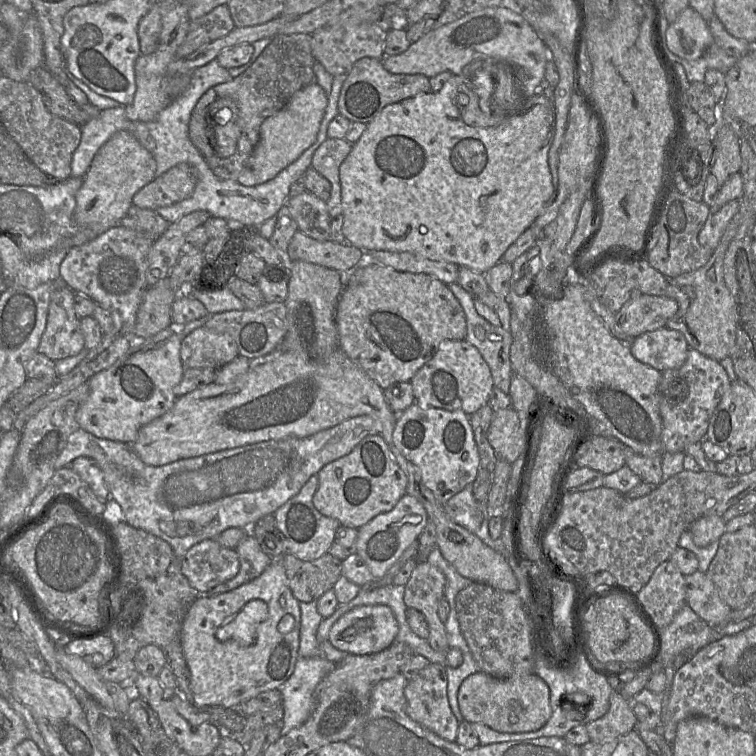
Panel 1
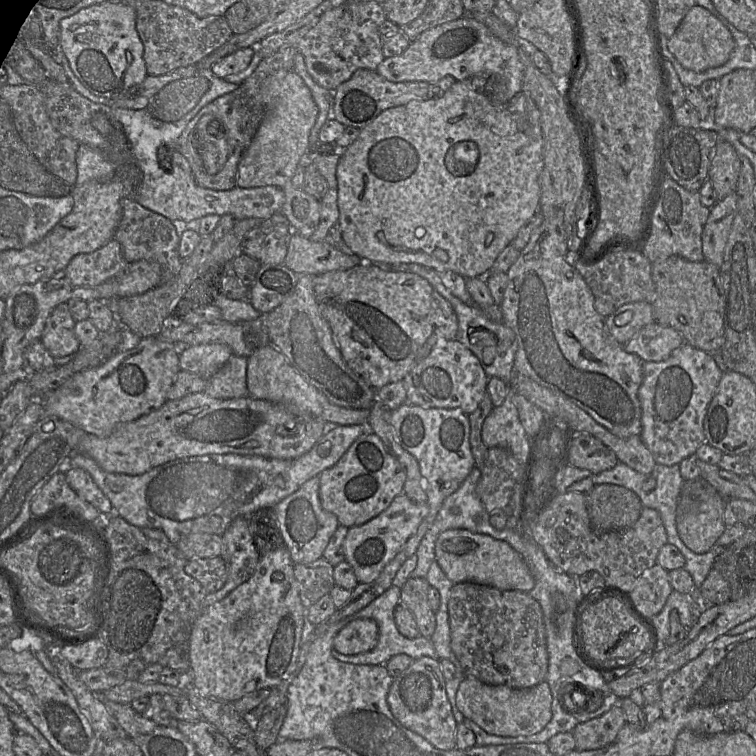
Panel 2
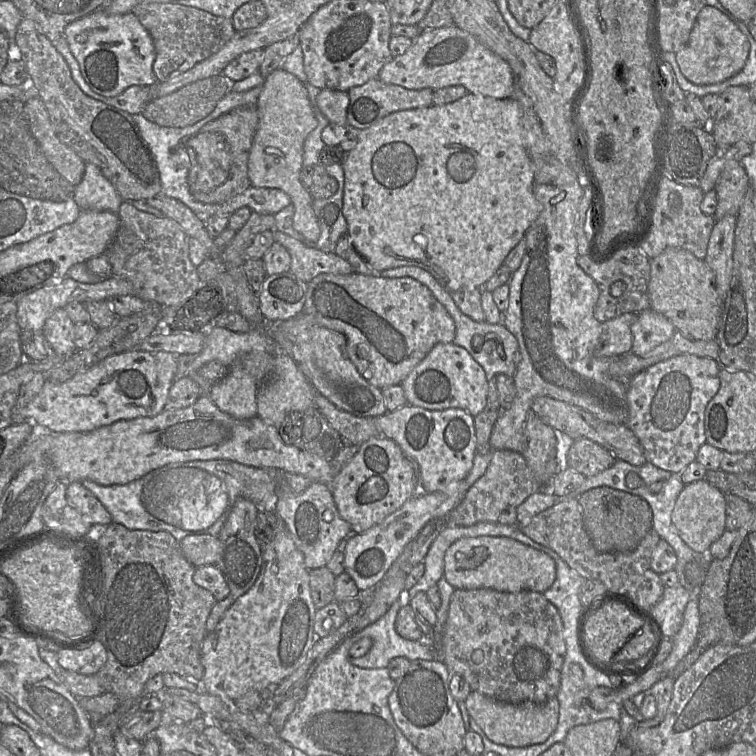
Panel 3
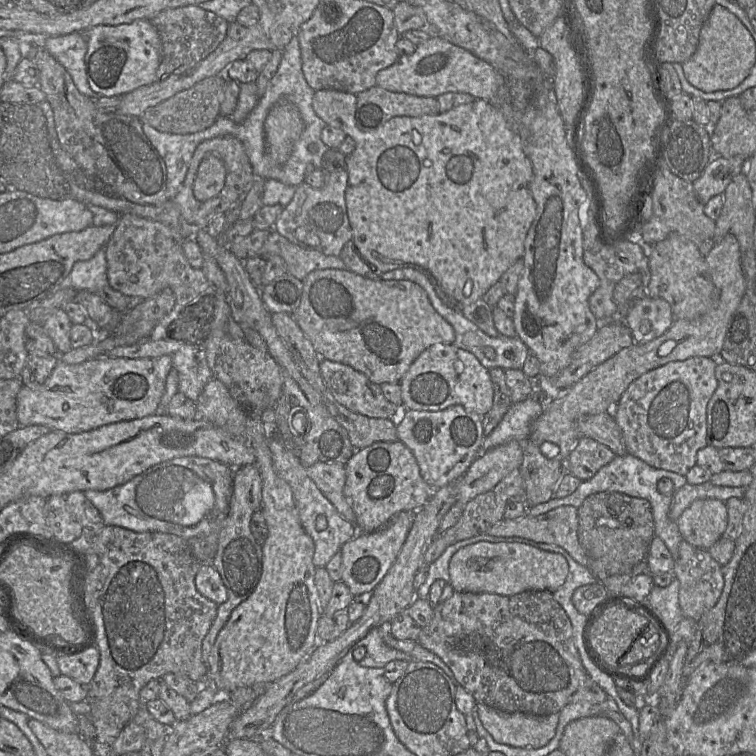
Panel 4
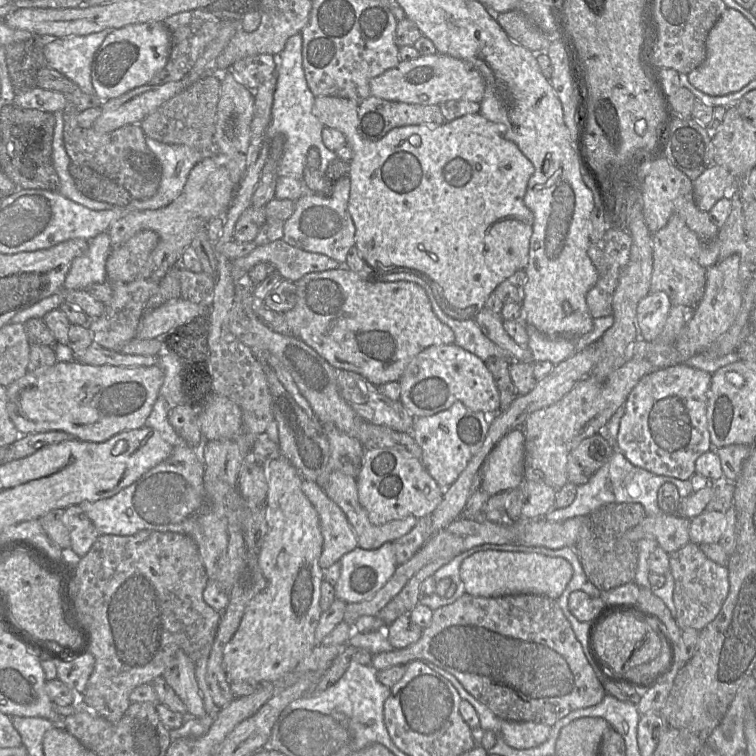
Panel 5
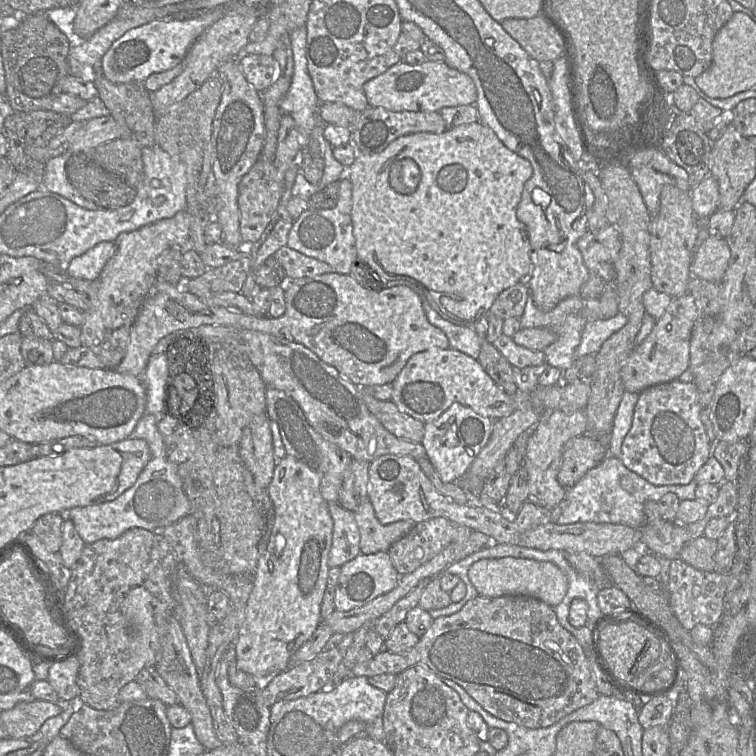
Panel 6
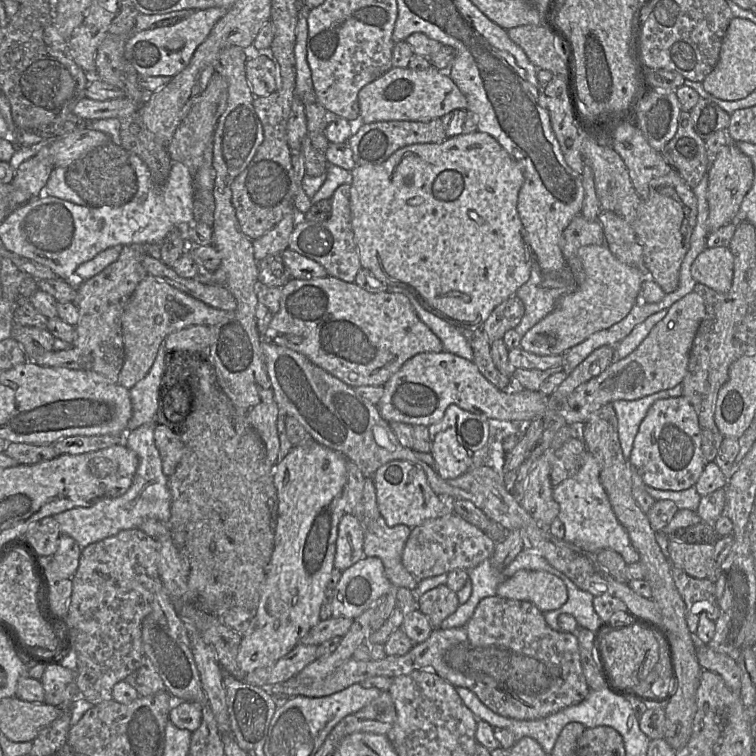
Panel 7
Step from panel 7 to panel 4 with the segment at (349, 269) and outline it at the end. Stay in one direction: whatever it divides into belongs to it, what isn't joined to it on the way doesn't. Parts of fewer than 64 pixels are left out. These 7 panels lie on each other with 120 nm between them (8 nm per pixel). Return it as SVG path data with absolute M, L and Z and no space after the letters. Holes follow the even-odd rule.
M341 169L328 173L328 181L323 188L315 189L306 183L297 186L294 197L284 207L273 226L273 230L302 248L315 249L328 256L340 256L344 245L352 240L352 228L345 201L347 184L348 172L346 169ZM300 226L309 227L318 234L320 238L319 246L306 246L295 237L295 230Z

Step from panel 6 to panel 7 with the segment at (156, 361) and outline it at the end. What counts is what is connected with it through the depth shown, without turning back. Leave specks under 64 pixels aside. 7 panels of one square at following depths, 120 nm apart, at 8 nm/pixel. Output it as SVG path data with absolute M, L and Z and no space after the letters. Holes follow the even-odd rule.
M160 346L156 359L148 374L131 389L132 416L127 431L135 430L144 424L153 424L160 402L160 385L165 372L167 349Z

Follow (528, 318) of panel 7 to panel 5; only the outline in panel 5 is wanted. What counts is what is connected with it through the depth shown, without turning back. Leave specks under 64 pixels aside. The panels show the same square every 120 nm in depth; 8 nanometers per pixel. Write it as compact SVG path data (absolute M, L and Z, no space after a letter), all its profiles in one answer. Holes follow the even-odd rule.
M525 325L529 340L527 348L533 361L549 361L556 365L577 351L576 337L557 336L550 338L540 333L534 326Z

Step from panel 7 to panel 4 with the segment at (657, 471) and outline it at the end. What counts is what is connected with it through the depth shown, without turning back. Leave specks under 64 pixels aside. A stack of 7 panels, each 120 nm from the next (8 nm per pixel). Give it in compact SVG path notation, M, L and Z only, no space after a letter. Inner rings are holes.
M692 357L669 362L634 380L612 408L612 414L623 435L627 454L652 467L685 476L696 465L697 452L707 443L707 405L717 389L715 371L719 358Z

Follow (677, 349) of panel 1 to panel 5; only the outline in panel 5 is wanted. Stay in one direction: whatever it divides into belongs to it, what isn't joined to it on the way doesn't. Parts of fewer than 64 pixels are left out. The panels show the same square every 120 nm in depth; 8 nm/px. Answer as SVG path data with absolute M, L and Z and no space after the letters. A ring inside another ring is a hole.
M651 292L641 299L636 310L639 338L647 342L654 341L661 333L671 307L665 292Z

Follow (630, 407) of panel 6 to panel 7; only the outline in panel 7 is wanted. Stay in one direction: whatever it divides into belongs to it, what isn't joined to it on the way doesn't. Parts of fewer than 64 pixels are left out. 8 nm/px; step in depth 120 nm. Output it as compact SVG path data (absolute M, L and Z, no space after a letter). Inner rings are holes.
M681 384L636 400L617 400L612 403L617 416L618 438L625 459L629 459L635 436L649 408L660 399L682 395Z

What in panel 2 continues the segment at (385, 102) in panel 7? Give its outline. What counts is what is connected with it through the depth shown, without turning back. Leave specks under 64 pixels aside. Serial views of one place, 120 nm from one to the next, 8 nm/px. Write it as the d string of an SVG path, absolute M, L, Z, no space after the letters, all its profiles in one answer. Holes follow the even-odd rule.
M469 15L424 31L399 56L385 58L377 72L390 82L423 81L434 84L446 76L463 81L474 76L490 76L484 89L494 97L505 92L506 103L522 91L523 64L517 48L490 34L488 29Z

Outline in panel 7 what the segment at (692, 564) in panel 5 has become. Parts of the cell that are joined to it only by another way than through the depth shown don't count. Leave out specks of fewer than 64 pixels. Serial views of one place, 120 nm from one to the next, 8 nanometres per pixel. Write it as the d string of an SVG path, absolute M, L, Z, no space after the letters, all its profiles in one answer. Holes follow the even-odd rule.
M672 566L671 574L685 603L686 623L689 631L695 634L702 617L715 622L719 617L715 583L707 578L691 577L678 567Z

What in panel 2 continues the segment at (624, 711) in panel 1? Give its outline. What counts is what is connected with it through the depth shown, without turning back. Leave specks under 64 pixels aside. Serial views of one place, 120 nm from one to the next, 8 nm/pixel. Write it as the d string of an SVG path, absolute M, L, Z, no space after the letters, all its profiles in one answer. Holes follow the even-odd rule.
M620 705L613 706L600 717L574 727L572 734L575 739L575 749L578 751L596 750L609 745L626 723L623 708Z

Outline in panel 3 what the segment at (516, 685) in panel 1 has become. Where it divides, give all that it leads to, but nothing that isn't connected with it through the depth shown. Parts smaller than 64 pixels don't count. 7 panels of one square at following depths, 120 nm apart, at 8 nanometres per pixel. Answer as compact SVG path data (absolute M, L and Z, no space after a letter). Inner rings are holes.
M471 691L464 701L469 716L474 719L492 742L508 747L526 747L545 742L556 729L559 703L555 697L543 704L509 704L496 701L477 691Z

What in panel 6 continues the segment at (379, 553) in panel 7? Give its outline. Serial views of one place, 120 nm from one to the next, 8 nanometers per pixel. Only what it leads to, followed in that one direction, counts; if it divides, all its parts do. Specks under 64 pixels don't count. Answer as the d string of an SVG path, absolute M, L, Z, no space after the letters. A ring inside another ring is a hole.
M369 499L359 505L354 517L360 532L360 551L363 554L389 551L393 543L407 535L415 526L410 520L382 525Z

